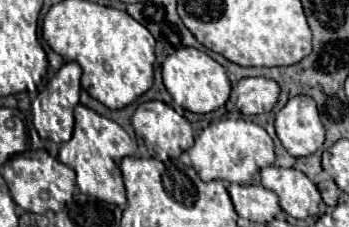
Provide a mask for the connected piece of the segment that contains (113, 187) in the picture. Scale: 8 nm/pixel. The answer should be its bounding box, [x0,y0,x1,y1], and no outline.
[57,105,137,207]

